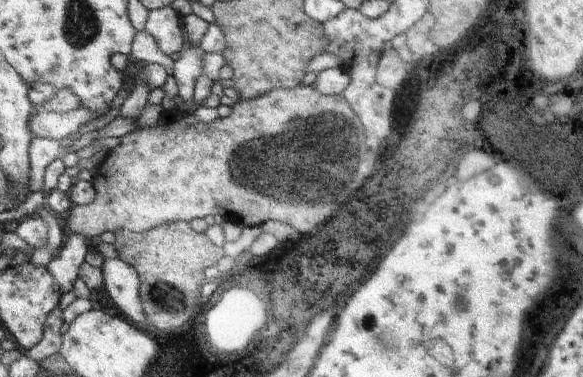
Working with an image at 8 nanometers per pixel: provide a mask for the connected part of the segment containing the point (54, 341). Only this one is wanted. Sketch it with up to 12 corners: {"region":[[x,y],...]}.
{"region":[[64,309],[47,318],[42,342],[24,355],[43,361],[60,352]]}

